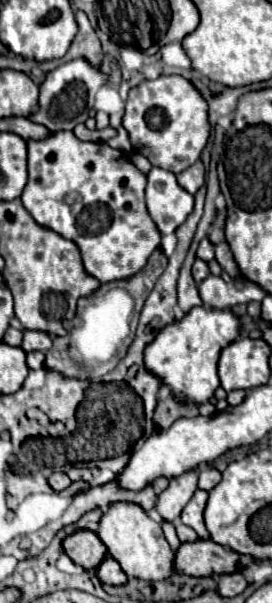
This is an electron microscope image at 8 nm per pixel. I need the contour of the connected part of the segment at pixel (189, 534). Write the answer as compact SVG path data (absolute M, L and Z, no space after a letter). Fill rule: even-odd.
M175 522L175 528L177 528L177 536L179 536L181 542L197 542L199 540L197 532L193 528L185 526L183 522Z

